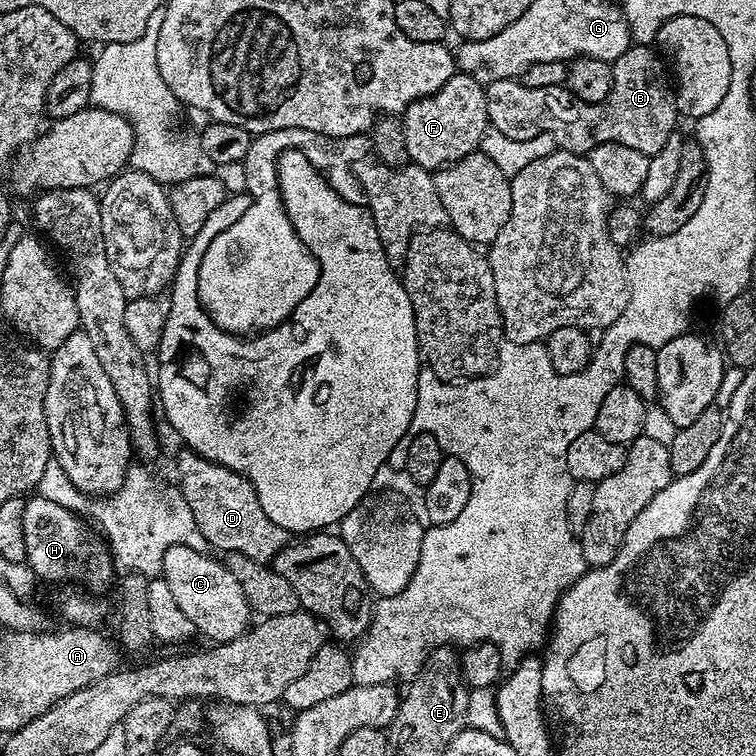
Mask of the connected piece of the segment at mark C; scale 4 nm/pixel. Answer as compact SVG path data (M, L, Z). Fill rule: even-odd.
M172 546L163 556L161 577L169 587L173 599L177 601L177 605L185 613L186 618L190 618L190 622L194 623L196 632L199 635L204 634L213 643L224 643L232 641L240 636L241 633L247 631L252 611L246 602L245 594L242 593L242 586L234 578L234 574L230 574L228 568L218 558L216 560L207 556L204 552L198 552L192 547Z

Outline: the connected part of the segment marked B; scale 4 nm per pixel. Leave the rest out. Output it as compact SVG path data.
M633 43L632 47L626 50L626 54L611 61L611 66L614 74L614 86L610 86L610 94L606 99L597 104L582 102L564 86L531 88L521 84L519 79L490 82L484 90L489 125L499 133L516 140L534 138L535 135L543 132L552 134L557 149L565 152L587 154L599 144L621 144L630 146L630 150L638 150L644 156L656 156L658 150L662 150L662 146L666 146L666 138L670 138L677 131L676 92L670 83L665 61L655 47Z

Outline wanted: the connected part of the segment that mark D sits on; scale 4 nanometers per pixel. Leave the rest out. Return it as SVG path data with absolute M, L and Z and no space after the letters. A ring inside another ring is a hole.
M191 450L181 451L176 460L176 472L180 475L179 495L190 506L190 514L194 514L194 522L204 536L205 545L221 548L221 553L237 552L246 554L246 558L254 558L254 562L268 564L290 543L290 534L278 522L270 522L266 518L266 510L262 510L262 502L258 502L258 494L254 486L242 474L230 470L213 460L207 460Z

